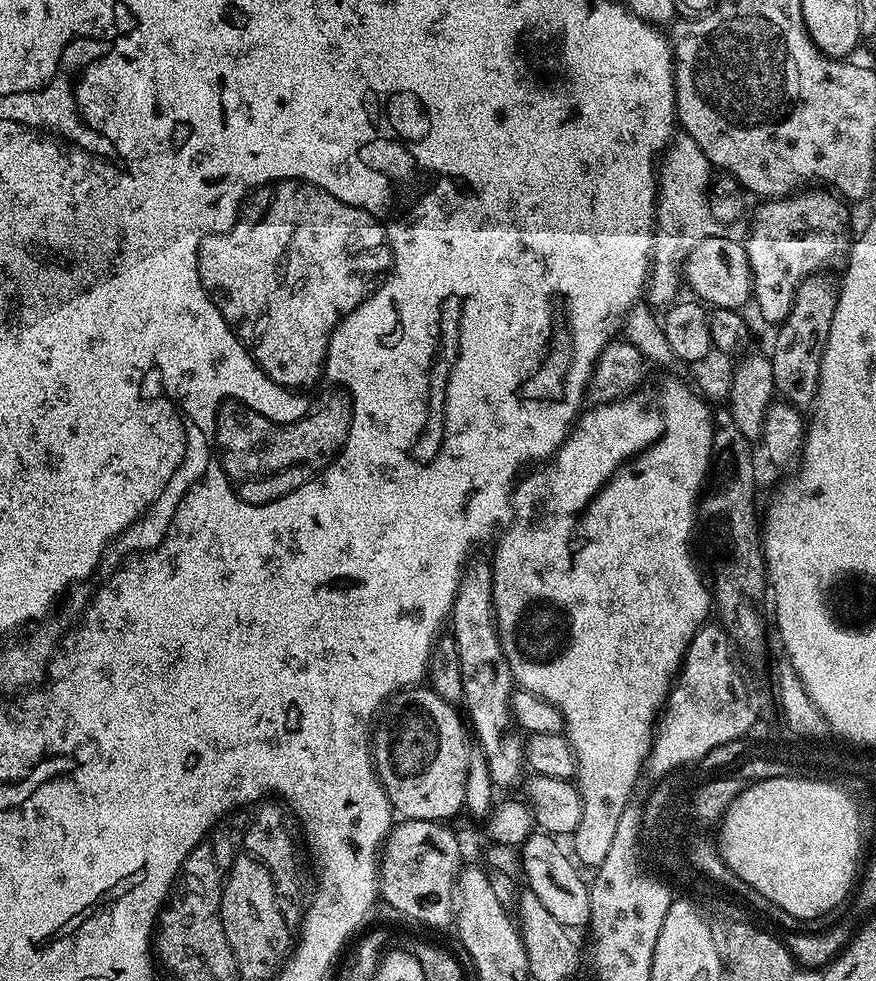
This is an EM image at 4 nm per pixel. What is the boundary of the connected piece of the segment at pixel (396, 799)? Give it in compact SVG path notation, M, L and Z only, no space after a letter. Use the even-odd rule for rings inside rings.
M413 686L405 688L404 691L396 693L386 705L386 712L389 716L384 721L381 719L379 723L373 727L372 730L372 763L376 770L376 775L379 776L382 786L386 790L388 800L392 804L392 811L397 817L405 820L410 819L424 819L424 820L437 820L441 822L451 821L455 817L461 815L462 809L465 807L464 799L466 798L466 778L467 772L470 770L470 762L474 757L474 752L468 749L468 740L470 744L470 732L466 727L465 721L462 719L461 713L457 711L451 703L441 698L439 694L434 692L428 686Z

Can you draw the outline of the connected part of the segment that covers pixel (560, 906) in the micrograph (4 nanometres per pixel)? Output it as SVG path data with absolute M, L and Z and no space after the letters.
M543 830L533 831L522 843L518 860L522 865L523 879L524 876L528 879L527 891L538 894L538 902L542 902L542 906L546 906L546 910L550 910L550 914L554 914L554 918L558 918L564 928L577 930L589 923L590 884L587 879L580 877L581 869L574 863L573 857L567 851L564 853L556 842L558 840L555 835L549 835Z

